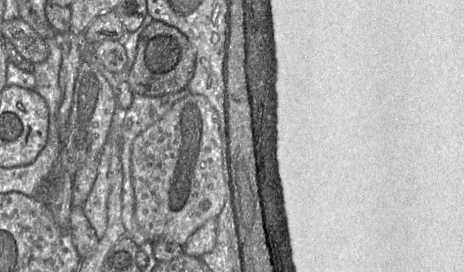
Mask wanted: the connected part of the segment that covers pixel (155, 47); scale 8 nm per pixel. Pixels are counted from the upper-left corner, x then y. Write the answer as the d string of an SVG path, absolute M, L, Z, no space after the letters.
M153 21L139 37L137 54L128 82L134 94L162 96L187 88L196 64L196 50L177 28L161 21Z

